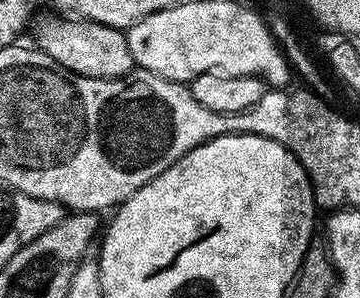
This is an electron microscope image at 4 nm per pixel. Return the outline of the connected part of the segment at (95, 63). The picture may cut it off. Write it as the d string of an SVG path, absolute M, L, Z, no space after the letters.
M74 16L54 17L40 17L34 23L34 45L41 52L53 56L53 60L57 60L61 68L69 68L69 72L90 78L120 78L123 74L131 73L133 63L124 31L105 24L80 20Z

